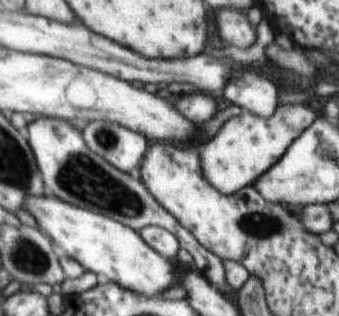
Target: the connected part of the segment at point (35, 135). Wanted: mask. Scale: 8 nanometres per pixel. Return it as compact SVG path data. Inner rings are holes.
M38 117L28 125L27 138L37 157L37 165L43 173L45 185L52 195L71 205L113 218L121 225L135 231L142 229L145 225L157 225L169 231L175 237L179 248L184 249L191 256L191 265L202 273L202 277L206 278L211 286L221 291L223 295L233 293L231 287L225 283L225 267L222 259L199 245L194 237L179 225L174 217L171 217L171 214L159 206L136 175L121 173L105 157L101 157L99 153L93 153L87 147L81 129L73 127L69 121L63 119Z

